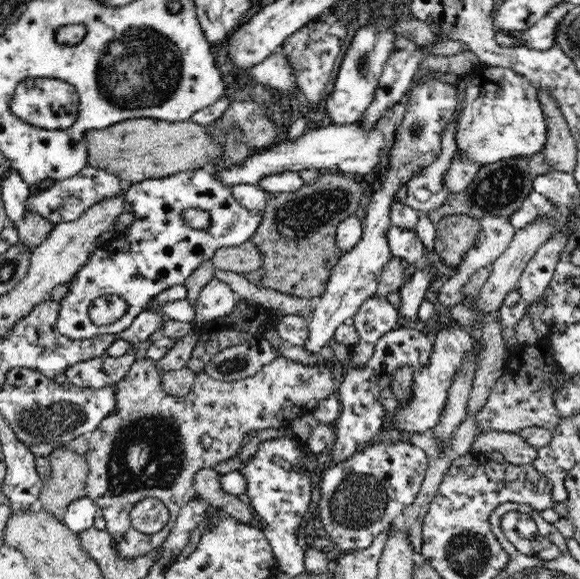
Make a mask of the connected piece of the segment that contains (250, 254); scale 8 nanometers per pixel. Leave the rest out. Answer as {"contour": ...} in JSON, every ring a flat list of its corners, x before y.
{"contour":[[252,239,239,243,237,246,220,248,210,258,216,269,244,274,255,272,263,266,263,255]]}

